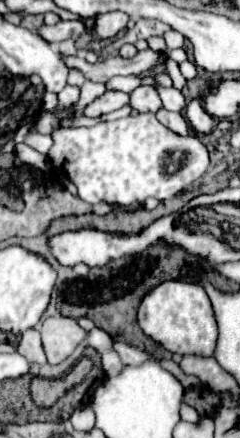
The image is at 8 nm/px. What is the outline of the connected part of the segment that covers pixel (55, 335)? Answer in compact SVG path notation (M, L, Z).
M62 315L48 317L42 325L42 343L48 359L66 359L84 337L86 331L78 321Z

